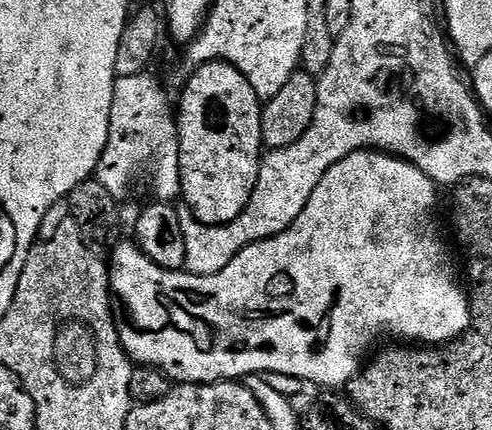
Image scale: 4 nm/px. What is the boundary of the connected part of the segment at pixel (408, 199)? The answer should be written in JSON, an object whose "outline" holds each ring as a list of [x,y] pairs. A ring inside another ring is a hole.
{"outline":[[[384,150],[351,152],[326,170],[314,194],[306,202],[302,214],[298,214],[296,221],[286,231],[279,232],[276,236],[269,236],[267,240],[249,243],[246,248],[248,256],[233,255],[221,272],[212,270],[208,272],[209,276],[198,276],[186,270],[178,276],[178,268],[166,274],[166,267],[163,272],[160,272],[160,268],[156,270],[154,266],[150,266],[146,260],[140,260],[132,252],[130,258],[125,258],[119,253],[109,280],[112,291],[130,317],[131,325],[136,328],[136,340],[132,342],[132,349],[136,351],[136,356],[141,357],[145,365],[157,364],[161,368],[157,368],[161,373],[167,374],[173,381],[185,384],[211,384],[217,380],[248,378],[244,376],[260,374],[261,365],[271,365],[271,372],[296,376],[304,382],[317,380],[320,384],[338,384],[342,381],[342,383],[351,381],[352,377],[361,371],[360,359],[364,355],[365,357],[369,355],[368,347],[379,336],[401,336],[404,339],[401,341],[419,342],[424,346],[443,346],[463,336],[474,323],[474,308],[473,305],[472,308],[468,305],[468,296],[456,281],[452,252],[448,249],[443,234],[440,233],[439,222],[436,221],[436,184],[420,167],[419,163],[396,154],[389,154]],[[128,264],[136,264],[138,269],[133,272],[128,268]],[[194,298],[200,302],[200,310],[202,306],[206,308],[204,312],[198,312],[198,316],[194,306],[188,304]]]}

